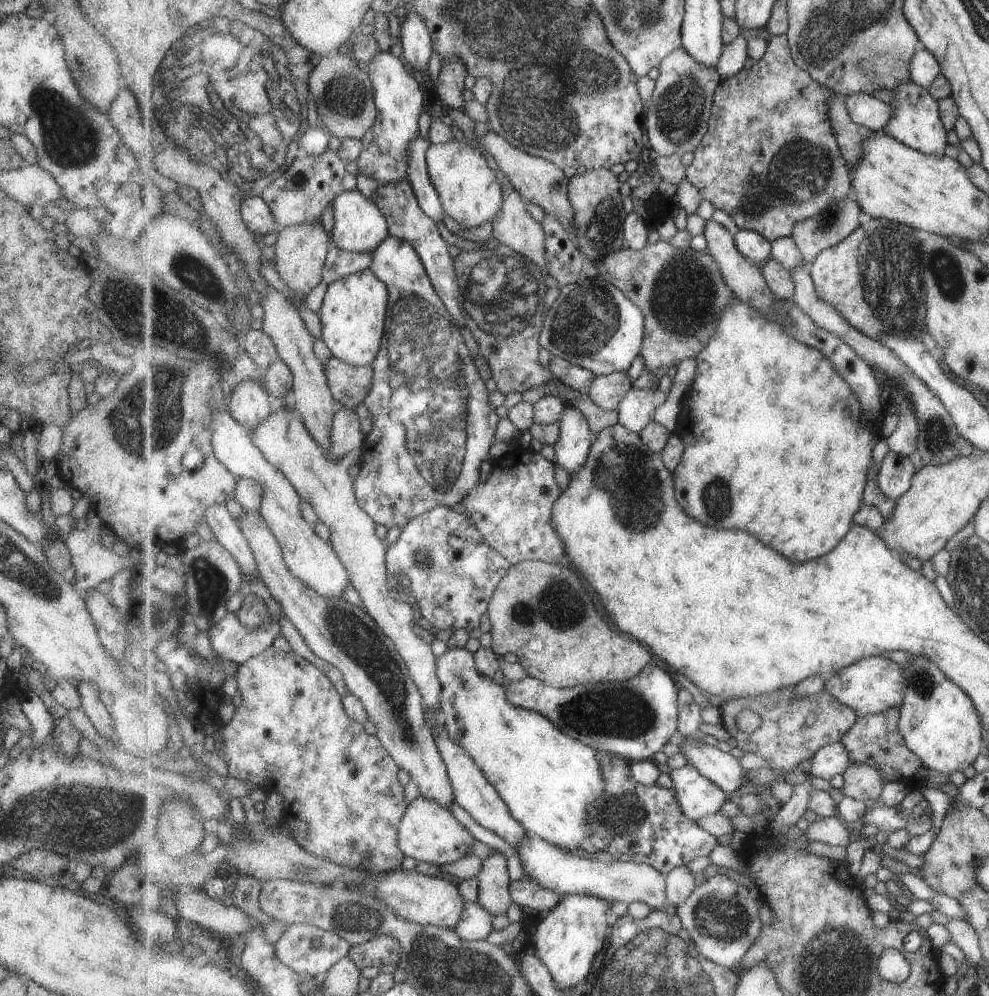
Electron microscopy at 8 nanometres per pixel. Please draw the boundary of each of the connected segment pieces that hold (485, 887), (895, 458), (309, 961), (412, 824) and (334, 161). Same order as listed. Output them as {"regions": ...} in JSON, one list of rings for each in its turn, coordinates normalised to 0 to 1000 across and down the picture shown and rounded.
{"regions":[[[[503,855],[487,865],[483,881],[482,905],[498,920],[513,918],[518,903],[515,889],[518,887],[513,871],[513,861]]],[[[899,453],[890,466],[886,482],[896,498],[907,502],[920,492],[925,475],[925,468],[918,459]]],[[[300,927],[292,930],[286,940],[277,947],[277,951],[286,968],[302,978],[319,980],[328,978],[335,970],[350,961],[356,948],[337,935],[330,935],[315,928]]],[[[428,799],[414,805],[404,827],[402,840],[404,852],[410,859],[415,859],[422,865],[446,868],[458,867],[477,855],[478,846],[481,844],[480,836],[469,830],[461,817],[451,809],[445,808],[441,803]]],[[[331,150],[323,157],[302,155],[293,168],[285,176],[281,175],[264,196],[277,215],[282,231],[294,226],[316,226],[325,223],[329,209],[347,193],[345,185],[351,175],[351,163],[343,157],[342,152]]]]}

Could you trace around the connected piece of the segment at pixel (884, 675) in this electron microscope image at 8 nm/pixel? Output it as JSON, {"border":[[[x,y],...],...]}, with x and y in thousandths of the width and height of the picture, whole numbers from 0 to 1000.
{"border":[[[889,658],[868,663],[863,668],[855,669],[851,674],[837,679],[834,691],[847,704],[862,711],[869,718],[875,719],[911,709],[916,703],[916,685],[912,669]]]}

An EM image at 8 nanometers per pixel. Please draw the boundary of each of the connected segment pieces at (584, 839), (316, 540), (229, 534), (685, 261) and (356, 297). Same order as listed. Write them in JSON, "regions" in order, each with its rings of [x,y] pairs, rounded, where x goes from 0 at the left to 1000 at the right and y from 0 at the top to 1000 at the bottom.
{"regions":[[[[472,651],[453,652],[443,660],[443,678],[447,685],[447,724],[454,736],[454,739],[468,751],[471,751],[473,758],[478,761],[482,769],[488,774],[488,777],[501,788],[509,803],[514,807],[519,819],[537,836],[549,840],[558,848],[569,849],[570,851],[592,851],[597,847],[599,833],[597,830],[597,811],[601,809],[602,803],[608,802],[610,794],[613,794],[613,783],[609,778],[607,763],[604,752],[598,748],[592,747],[588,743],[575,739],[564,730],[553,718],[548,715],[521,709],[513,699],[513,690],[502,684],[495,679],[490,679],[484,675],[481,659],[479,655],[474,655]]],[[[232,412],[216,415],[216,437],[214,440],[217,456],[241,480],[258,481],[265,486],[267,502],[263,515],[271,524],[278,540],[287,554],[287,561],[293,573],[310,588],[317,590],[331,600],[345,599],[351,586],[355,586],[354,576],[336,545],[331,546],[320,533],[322,525],[312,524],[305,515],[305,500],[298,487],[274,466],[267,454],[256,444],[250,432]]],[[[216,506],[208,514],[208,526],[221,543],[241,562],[250,580],[265,581],[254,547],[247,537],[243,526],[234,518],[228,506]]],[[[667,240],[660,245],[654,244],[645,252],[630,247],[623,254],[606,260],[601,266],[606,279],[615,281],[629,291],[651,313],[653,336],[648,356],[652,369],[661,374],[665,382],[676,376],[678,367],[685,367],[695,359],[703,360],[712,349],[715,349],[731,312],[745,297],[734,284],[727,264],[718,253],[711,255],[699,248],[687,250],[674,241]]],[[[375,269],[351,276],[331,287],[323,311],[327,326],[325,340],[337,357],[356,366],[375,366],[386,352],[393,304],[391,285]]]]}

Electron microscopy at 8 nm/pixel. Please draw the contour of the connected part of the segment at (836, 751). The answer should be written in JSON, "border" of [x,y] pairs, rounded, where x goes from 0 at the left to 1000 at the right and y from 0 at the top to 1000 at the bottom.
{"border":[[[852,744],[833,749],[820,763],[819,777],[836,784],[857,772],[859,757]]]}

